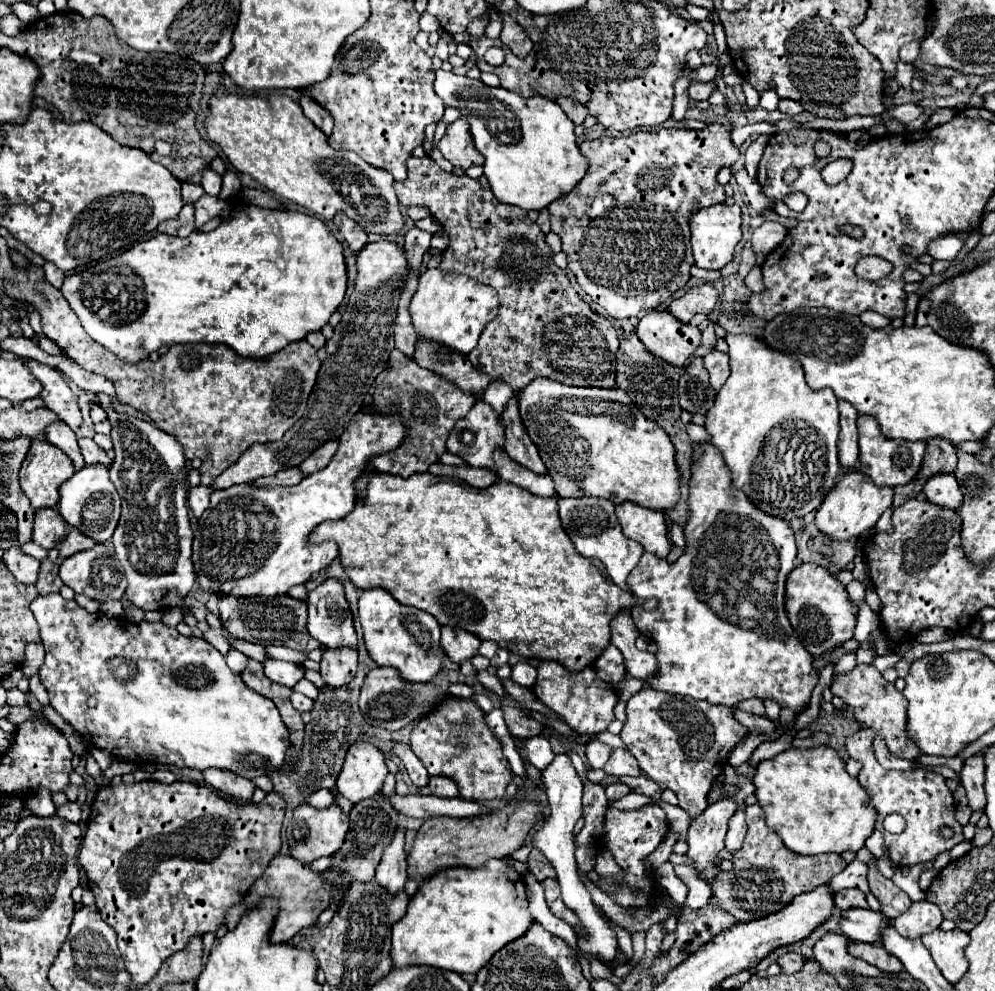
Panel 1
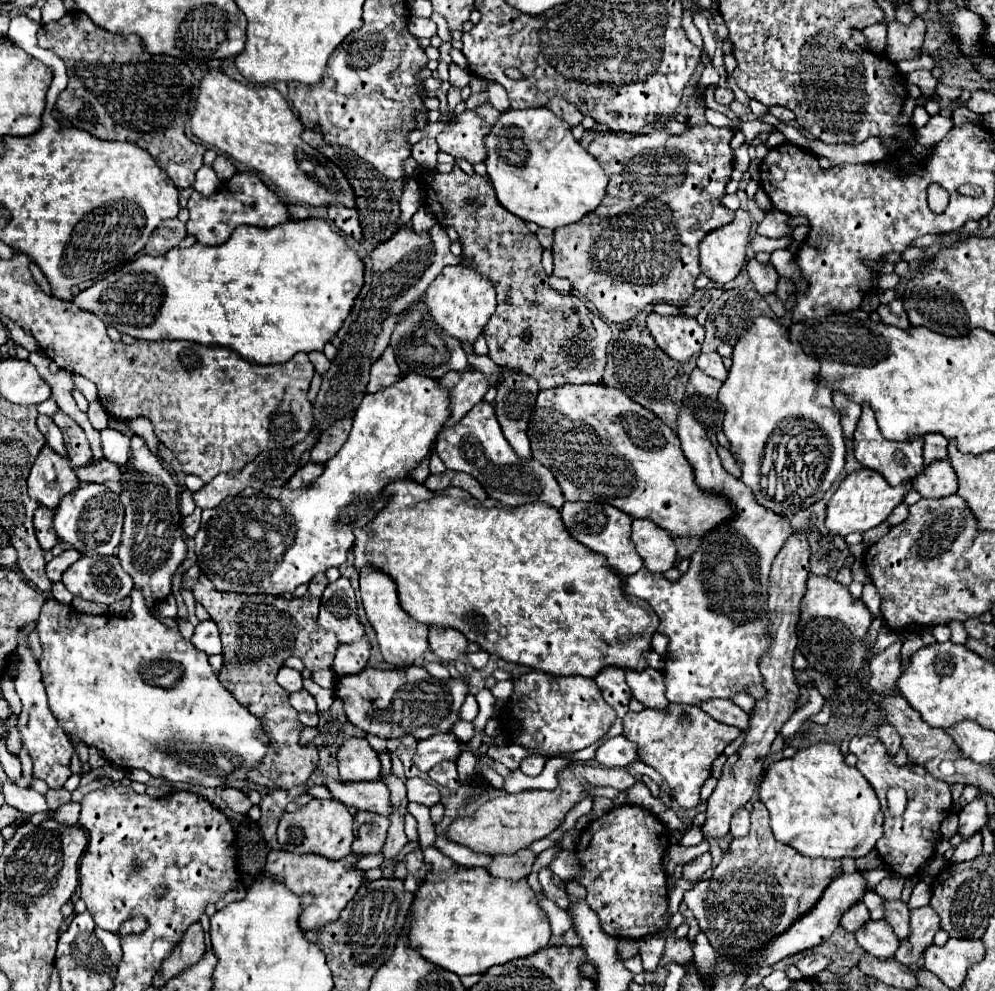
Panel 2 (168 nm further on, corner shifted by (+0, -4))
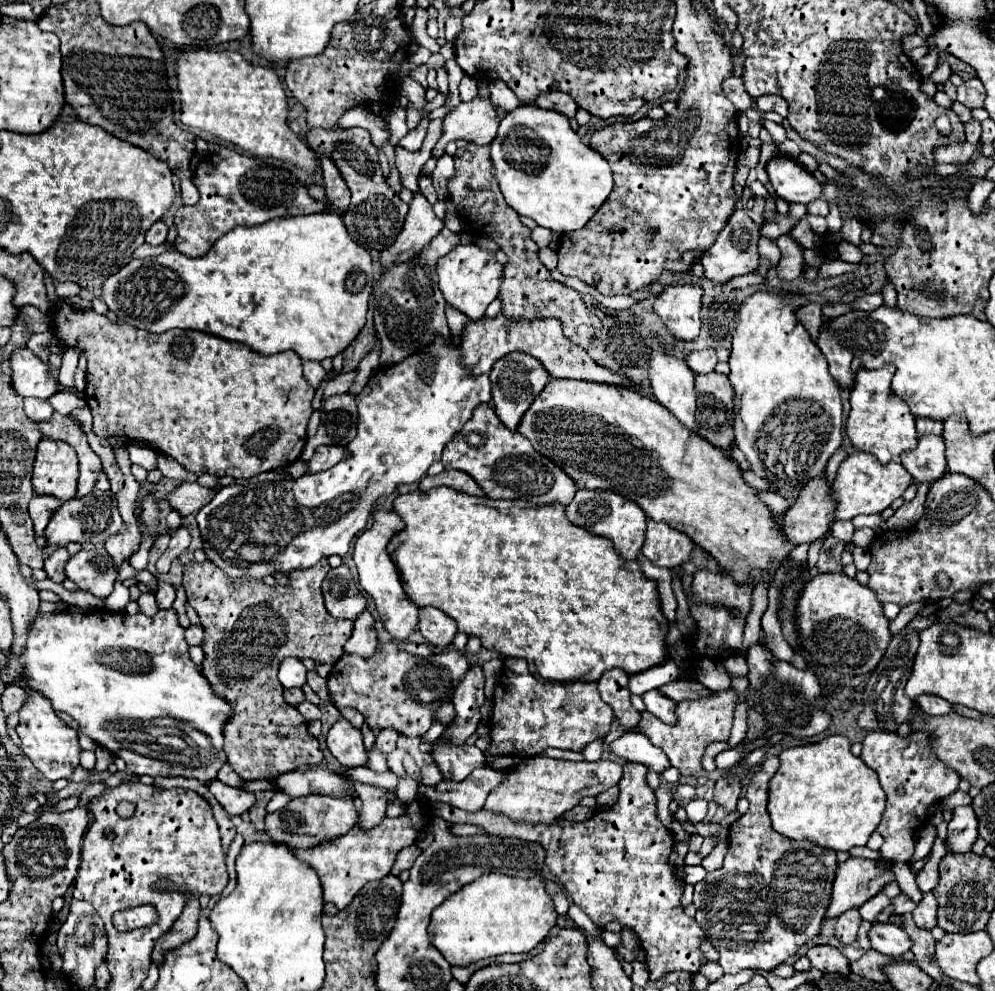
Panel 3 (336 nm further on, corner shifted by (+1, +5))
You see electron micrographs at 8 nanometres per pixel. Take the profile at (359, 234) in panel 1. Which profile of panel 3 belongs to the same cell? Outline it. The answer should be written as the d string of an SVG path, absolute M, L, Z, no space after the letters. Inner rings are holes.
M320 155L320 165L322 165L322 175L324 175L324 183L326 183L328 201L336 209L346 211L348 205L350 205L350 193L348 193L346 181L340 177L340 171L336 169L336 165L334 165L334 161L330 157Z

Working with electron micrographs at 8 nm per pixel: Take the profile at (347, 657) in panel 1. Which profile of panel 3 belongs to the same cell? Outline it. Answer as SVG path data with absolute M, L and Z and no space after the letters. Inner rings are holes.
M366 609L354 621L354 633L348 639L344 649L346 649L346 653L354 653L360 657L372 657L376 647L378 647L378 637L376 637L376 629L374 629L374 617Z

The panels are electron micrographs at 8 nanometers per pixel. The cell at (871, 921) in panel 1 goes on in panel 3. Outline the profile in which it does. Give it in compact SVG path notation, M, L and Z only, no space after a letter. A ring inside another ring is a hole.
M874 923L874 927L870 929L870 941L872 949L890 957L902 957L912 949L912 939L894 923Z

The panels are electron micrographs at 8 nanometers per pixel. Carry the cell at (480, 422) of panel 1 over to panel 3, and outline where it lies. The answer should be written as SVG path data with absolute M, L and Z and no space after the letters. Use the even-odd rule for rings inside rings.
M490 403L476 407L472 419L444 447L442 465L446 471L458 469L468 473L490 499L526 499L532 505L568 505L572 495L578 491L576 481L572 481L572 477L568 477L560 467L534 451L524 435L514 435L510 429L506 429Z

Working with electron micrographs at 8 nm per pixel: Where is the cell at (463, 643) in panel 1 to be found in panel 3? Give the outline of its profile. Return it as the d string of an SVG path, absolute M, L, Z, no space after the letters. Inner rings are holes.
M424 607L420 609L418 631L428 643L436 647L446 647L456 635L456 621L452 621L452 617L436 607Z

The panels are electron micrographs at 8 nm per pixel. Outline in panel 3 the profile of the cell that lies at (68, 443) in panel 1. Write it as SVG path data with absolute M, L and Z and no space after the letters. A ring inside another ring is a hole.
M28 397L24 401L24 411L32 421L48 421L54 413L54 409L50 407L48 401L36 401L32 397Z

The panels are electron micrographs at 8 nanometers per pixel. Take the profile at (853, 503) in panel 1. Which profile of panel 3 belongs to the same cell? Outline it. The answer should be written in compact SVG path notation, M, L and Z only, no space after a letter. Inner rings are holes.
M864 451L850 453L838 467L836 479L834 479L834 491L836 491L836 519L854 519L856 515L872 515L882 513L890 503L912 485L912 475L902 467L900 461L890 461L888 465L882 465L876 457Z

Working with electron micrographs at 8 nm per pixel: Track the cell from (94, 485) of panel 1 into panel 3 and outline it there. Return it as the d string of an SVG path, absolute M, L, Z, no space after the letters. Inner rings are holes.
M94 489L84 499L70 499L66 501L50 519L44 539L46 545L66 547L68 543L80 543L80 545L104 545L104 541L110 535L116 535L122 529L122 517L116 507L116 499L110 491L98 491Z

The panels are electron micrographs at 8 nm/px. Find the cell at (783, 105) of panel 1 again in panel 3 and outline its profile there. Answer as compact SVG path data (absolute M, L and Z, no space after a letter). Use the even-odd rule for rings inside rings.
M764 95L762 99L756 101L756 107L760 111L776 111L782 117L788 115L788 103L782 97L778 97L778 95Z

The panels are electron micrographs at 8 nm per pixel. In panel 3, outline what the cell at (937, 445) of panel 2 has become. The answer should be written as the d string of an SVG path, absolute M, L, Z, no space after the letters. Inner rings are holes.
M920 417L916 419L916 429L918 429L918 435L924 435L924 433L934 433L934 435L942 435L942 421L936 421L936 419L928 419L928 417Z

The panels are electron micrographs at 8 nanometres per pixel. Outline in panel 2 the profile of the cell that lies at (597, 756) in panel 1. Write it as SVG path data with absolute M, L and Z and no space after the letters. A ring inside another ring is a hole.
M623 735L615 736L607 740L597 752L595 752L595 762L601 766L609 768L621 768L637 760L637 748Z

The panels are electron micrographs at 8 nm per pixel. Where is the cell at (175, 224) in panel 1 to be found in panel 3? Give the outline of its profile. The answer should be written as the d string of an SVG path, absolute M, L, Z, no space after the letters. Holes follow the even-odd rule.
M156 221L148 231L146 231L146 243L148 245L162 245L166 241L168 227L162 221Z

